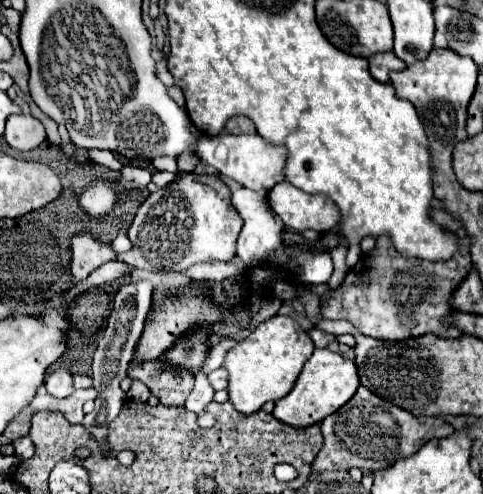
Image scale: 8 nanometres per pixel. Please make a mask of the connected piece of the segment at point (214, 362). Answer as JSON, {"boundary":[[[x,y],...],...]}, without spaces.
{"boundary":[[[225,338],[225,340],[221,340],[217,346],[213,346],[211,352],[209,352],[209,356],[207,356],[207,362],[205,362],[203,372],[209,374],[209,372],[217,370],[217,368],[223,364],[223,356],[227,354],[227,350],[233,348],[235,344],[237,344],[237,340],[233,340],[233,338]]]}

